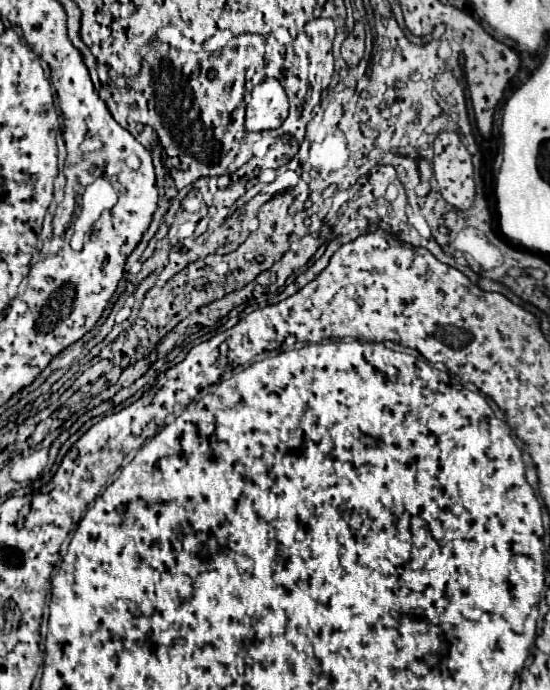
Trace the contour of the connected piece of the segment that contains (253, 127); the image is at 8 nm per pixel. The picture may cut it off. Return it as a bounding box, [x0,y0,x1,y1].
[247,77,287,131]

